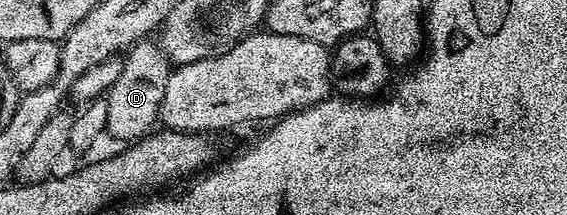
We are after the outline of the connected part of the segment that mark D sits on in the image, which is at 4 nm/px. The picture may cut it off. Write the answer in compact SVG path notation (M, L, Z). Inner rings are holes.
M142 38L125 52L120 75L111 86L108 96L108 119L105 134L122 141L137 141L151 134L153 123L159 122L164 101L164 89L172 64L165 50L153 38Z

